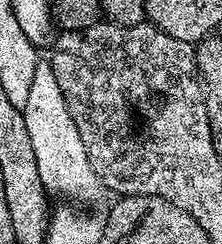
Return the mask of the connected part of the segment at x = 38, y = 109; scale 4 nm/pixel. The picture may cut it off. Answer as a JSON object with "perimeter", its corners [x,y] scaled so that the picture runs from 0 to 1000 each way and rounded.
{"perimeter":[[[171,238],[99,463],[149,627],[162,631],[167,709],[180,713],[185,750],[216,795],[293,799],[311,816],[374,824],[437,811],[446,783],[468,779],[464,746],[437,725],[437,709],[419,709],[419,676],[401,676],[383,594],[365,594],[365,545],[347,545],[347,512],[311,463],[266,324],[239,299],[225,238]]]}

